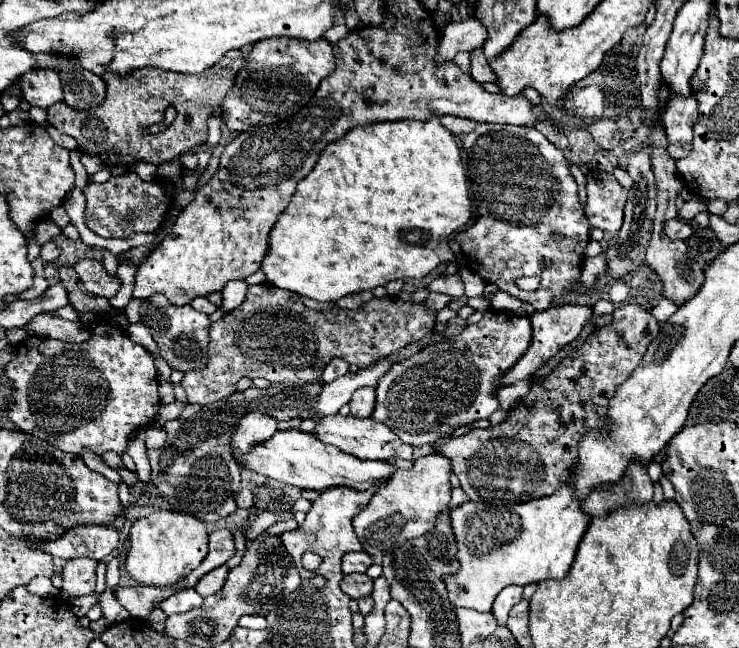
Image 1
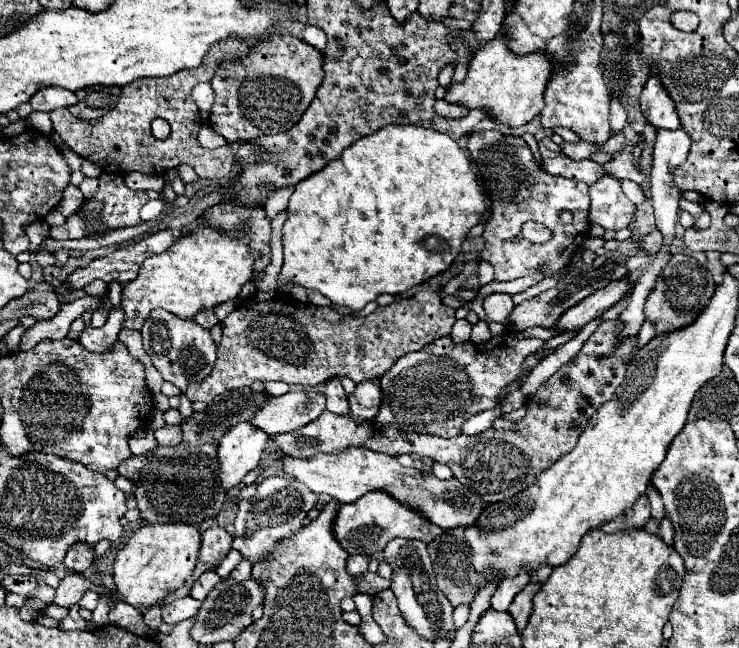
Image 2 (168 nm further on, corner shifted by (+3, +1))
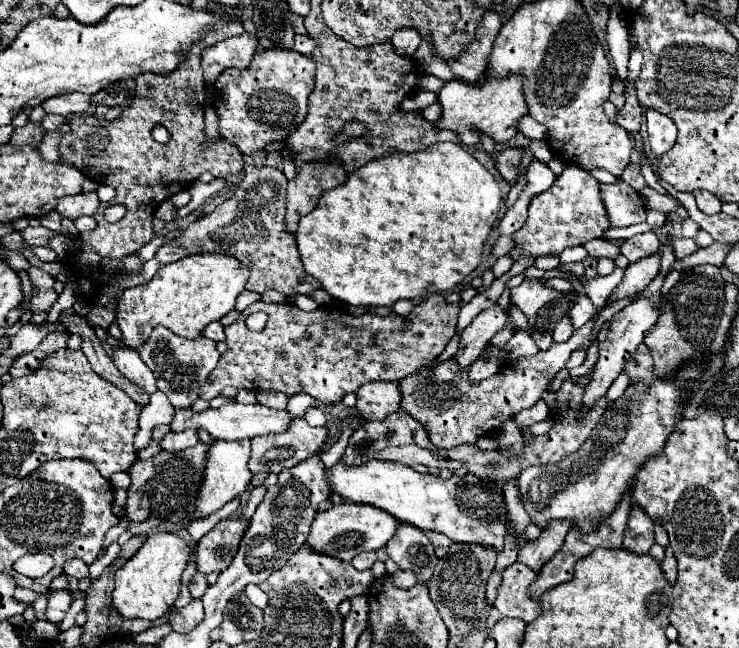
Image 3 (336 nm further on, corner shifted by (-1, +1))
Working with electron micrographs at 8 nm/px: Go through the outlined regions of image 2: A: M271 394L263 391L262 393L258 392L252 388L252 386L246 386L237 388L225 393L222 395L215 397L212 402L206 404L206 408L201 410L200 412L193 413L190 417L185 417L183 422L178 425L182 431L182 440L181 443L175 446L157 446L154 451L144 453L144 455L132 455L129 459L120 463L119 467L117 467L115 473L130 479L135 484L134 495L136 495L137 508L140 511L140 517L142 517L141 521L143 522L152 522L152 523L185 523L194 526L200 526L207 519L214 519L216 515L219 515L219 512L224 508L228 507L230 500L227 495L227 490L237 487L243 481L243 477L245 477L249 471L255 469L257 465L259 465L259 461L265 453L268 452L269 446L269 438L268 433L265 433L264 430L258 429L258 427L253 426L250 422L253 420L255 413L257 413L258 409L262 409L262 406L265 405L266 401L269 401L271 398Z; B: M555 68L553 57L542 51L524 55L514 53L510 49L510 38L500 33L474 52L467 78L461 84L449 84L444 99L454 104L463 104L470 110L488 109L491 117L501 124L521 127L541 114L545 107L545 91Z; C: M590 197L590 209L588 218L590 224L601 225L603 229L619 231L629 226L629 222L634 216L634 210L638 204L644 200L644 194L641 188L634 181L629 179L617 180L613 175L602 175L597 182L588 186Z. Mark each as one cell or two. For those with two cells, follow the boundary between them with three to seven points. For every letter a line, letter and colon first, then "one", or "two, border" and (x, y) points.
A: two, border (249, 422), (237, 422), (218, 441), (217, 460), (219, 477), (220, 483), (226, 490)
B: one
C: two, border (619, 181), (622, 192), (636, 205)

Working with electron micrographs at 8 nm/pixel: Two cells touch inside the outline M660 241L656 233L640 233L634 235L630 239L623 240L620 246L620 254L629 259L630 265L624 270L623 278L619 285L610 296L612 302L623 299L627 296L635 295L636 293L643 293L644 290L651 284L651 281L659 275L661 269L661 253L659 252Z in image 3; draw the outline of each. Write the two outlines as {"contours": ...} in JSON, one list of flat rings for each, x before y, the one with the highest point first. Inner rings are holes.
{"contours":[[[640,233,630,239,623,240,620,246,620,254,629,259,630,263,639,261,649,255,659,252,660,241,656,233]],[[657,252,649,257,630,263,624,270,623,278,610,296,612,302,627,296,643,293,651,281,659,275,661,269,661,253]]]}

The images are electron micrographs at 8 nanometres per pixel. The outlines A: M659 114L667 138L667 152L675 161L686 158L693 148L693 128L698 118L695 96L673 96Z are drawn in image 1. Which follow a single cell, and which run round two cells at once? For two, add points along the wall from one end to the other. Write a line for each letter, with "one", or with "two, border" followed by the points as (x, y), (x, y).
A: one

